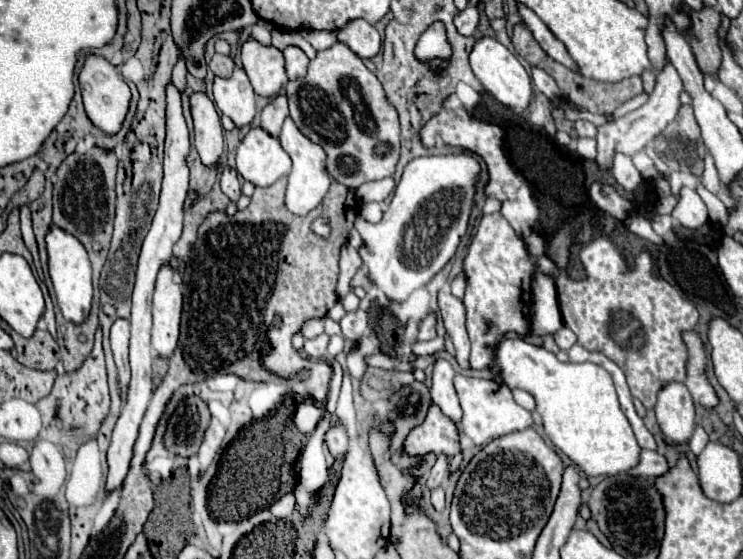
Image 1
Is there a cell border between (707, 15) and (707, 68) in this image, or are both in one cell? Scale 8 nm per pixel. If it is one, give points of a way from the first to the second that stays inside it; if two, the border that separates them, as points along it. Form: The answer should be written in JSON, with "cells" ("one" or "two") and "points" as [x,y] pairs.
{"cells":"one","points":[[710,42]]}

